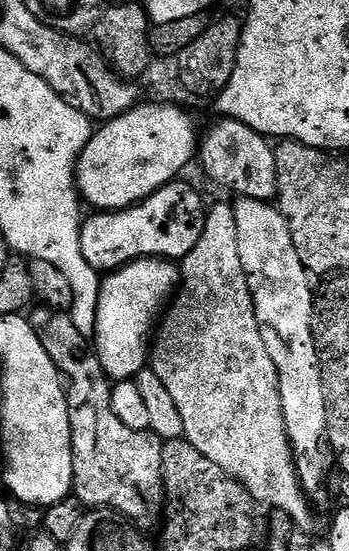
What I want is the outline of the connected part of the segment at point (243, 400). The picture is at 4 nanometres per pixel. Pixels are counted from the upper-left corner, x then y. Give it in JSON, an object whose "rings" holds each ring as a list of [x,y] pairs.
{"rings":[[[229,201],[218,202],[207,209],[204,232],[200,232],[196,248],[181,259],[180,285],[172,305],[157,327],[148,362],[156,376],[160,376],[164,388],[172,392],[172,400],[180,411],[183,435],[193,444],[196,452],[208,456],[212,464],[224,468],[229,478],[237,480],[254,497],[255,503],[262,505],[263,502],[269,508],[284,511],[292,516],[301,530],[309,531],[314,522],[310,515],[311,499],[298,479],[294,447],[286,435],[280,380],[256,320],[254,301],[244,276],[244,264],[240,264],[236,212]]]}

